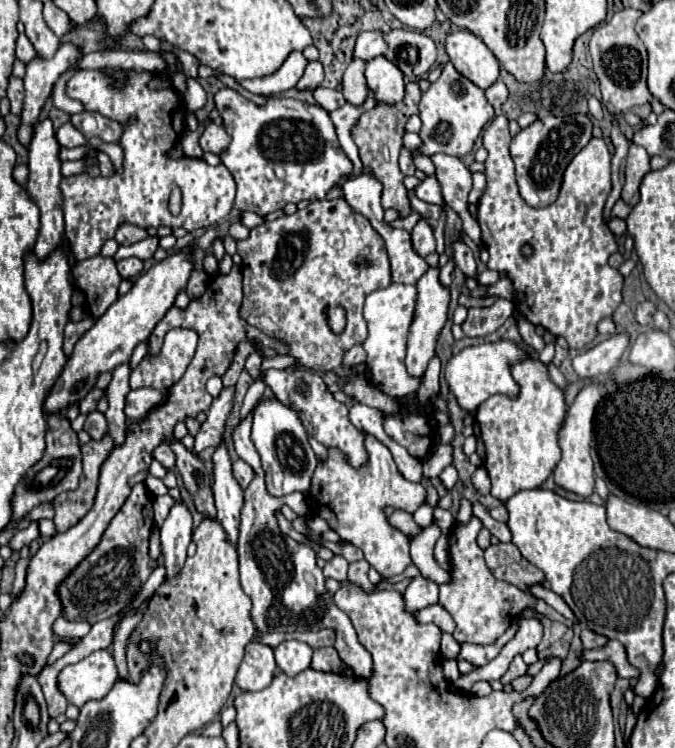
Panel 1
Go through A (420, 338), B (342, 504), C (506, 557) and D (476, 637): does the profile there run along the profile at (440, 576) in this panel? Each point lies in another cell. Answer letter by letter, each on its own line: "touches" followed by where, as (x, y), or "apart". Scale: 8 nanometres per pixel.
A: apart
B: touches (409, 551)
C: apart
D: touches (448, 580)

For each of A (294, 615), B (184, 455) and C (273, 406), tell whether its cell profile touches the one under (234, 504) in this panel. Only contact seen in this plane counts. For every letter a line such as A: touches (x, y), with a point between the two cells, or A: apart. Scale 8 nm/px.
A: touches (239, 516)
B: touches (213, 494)
C: apart

